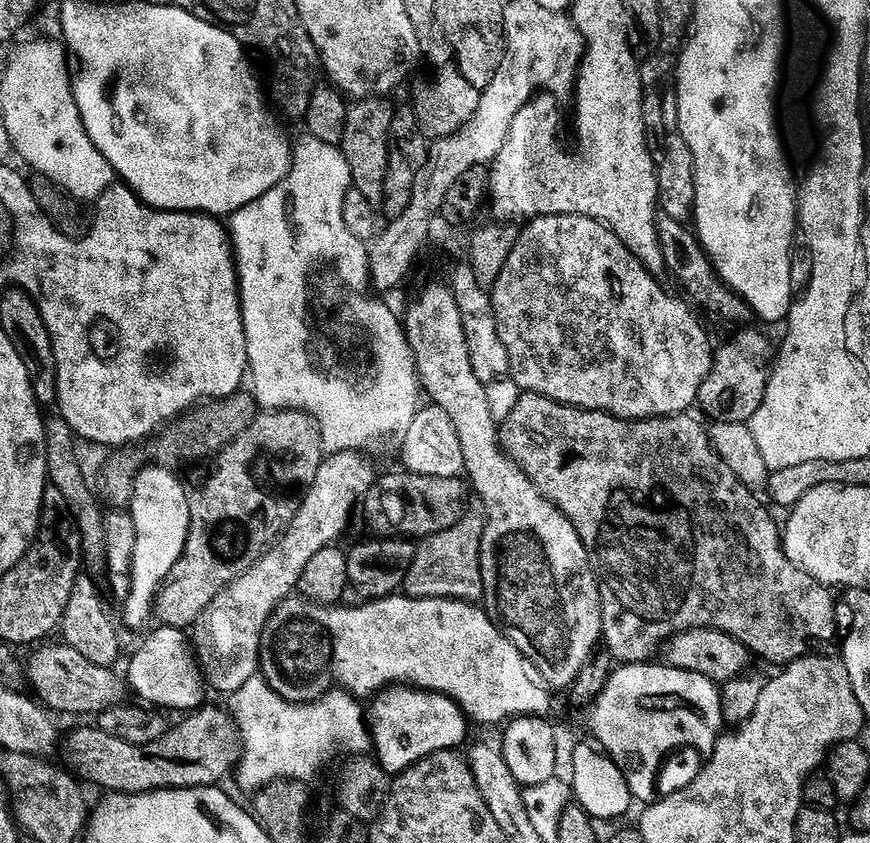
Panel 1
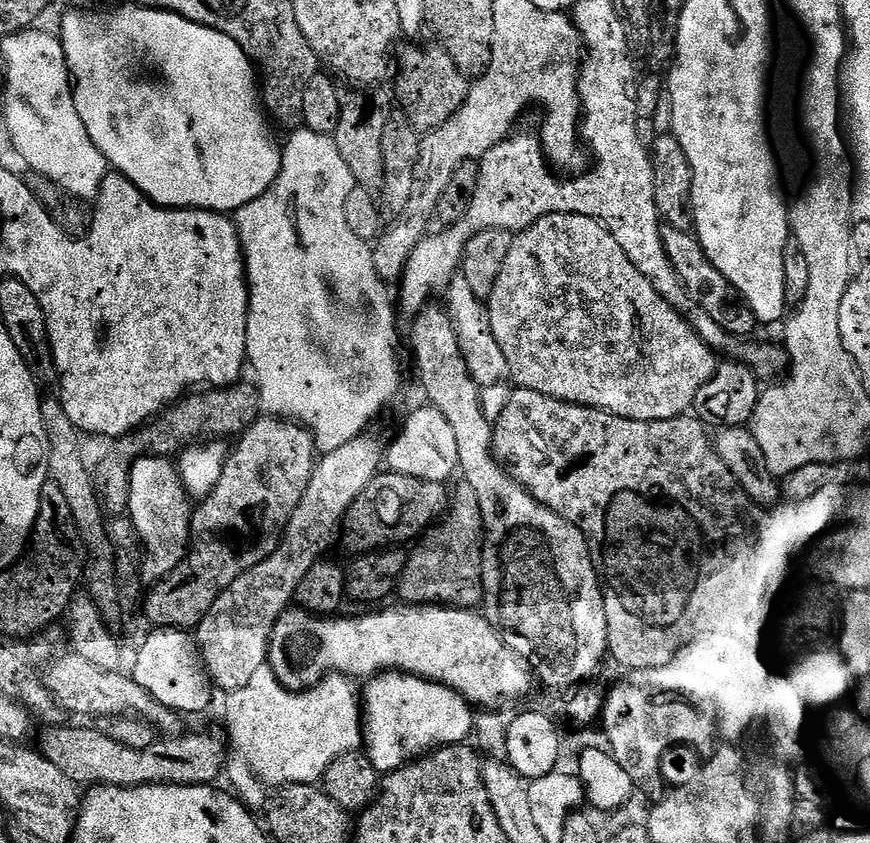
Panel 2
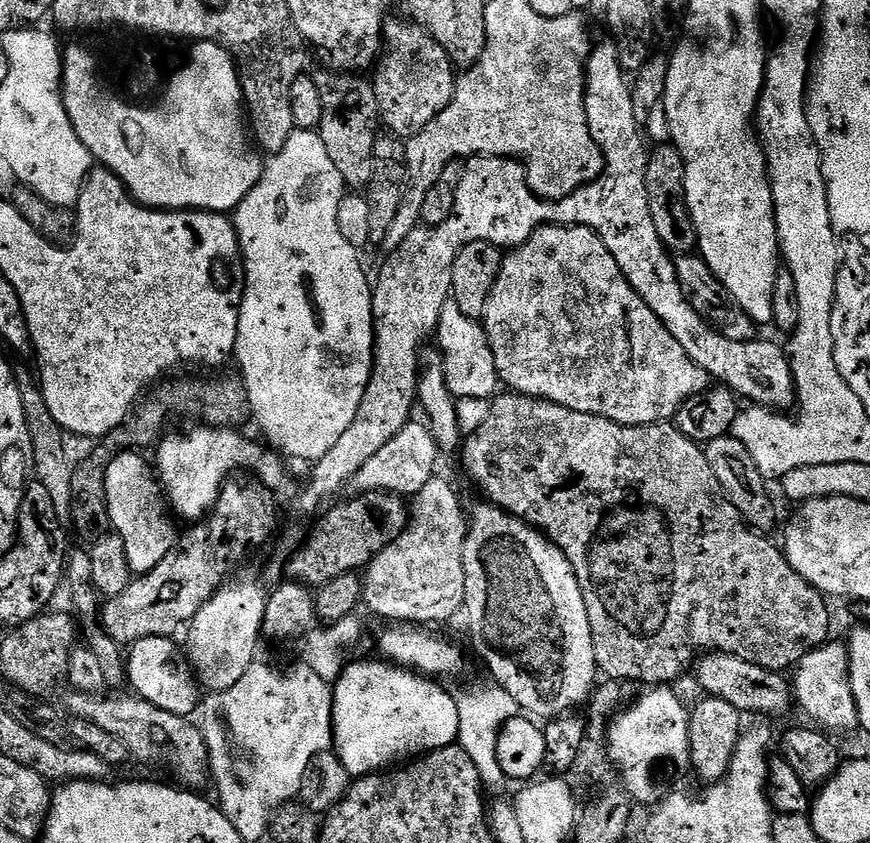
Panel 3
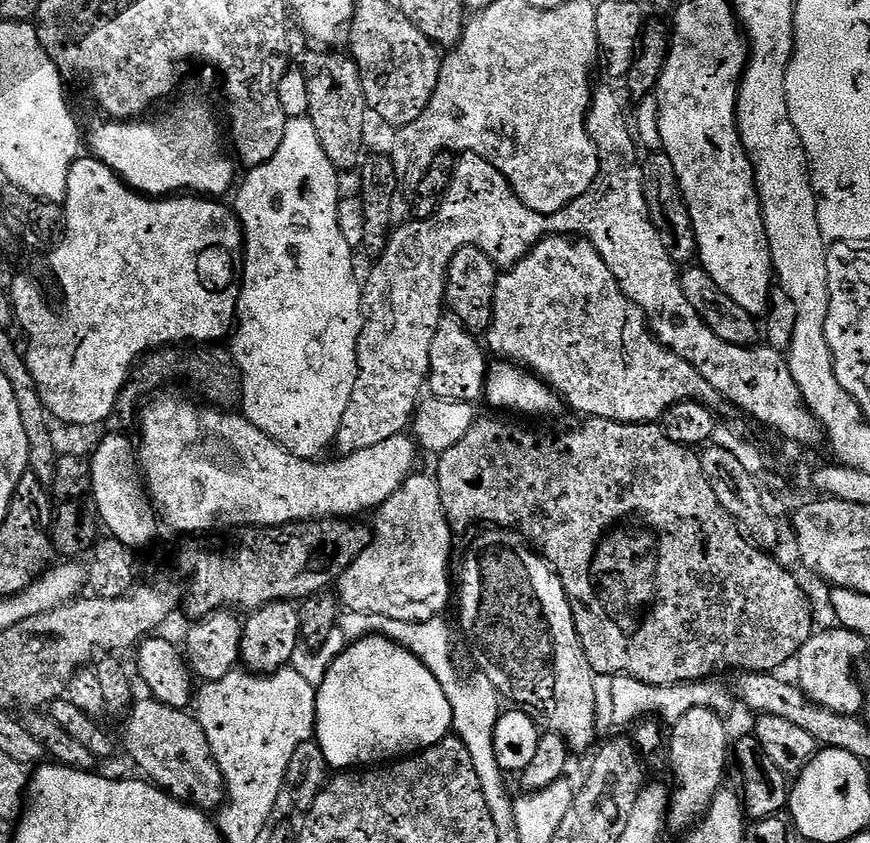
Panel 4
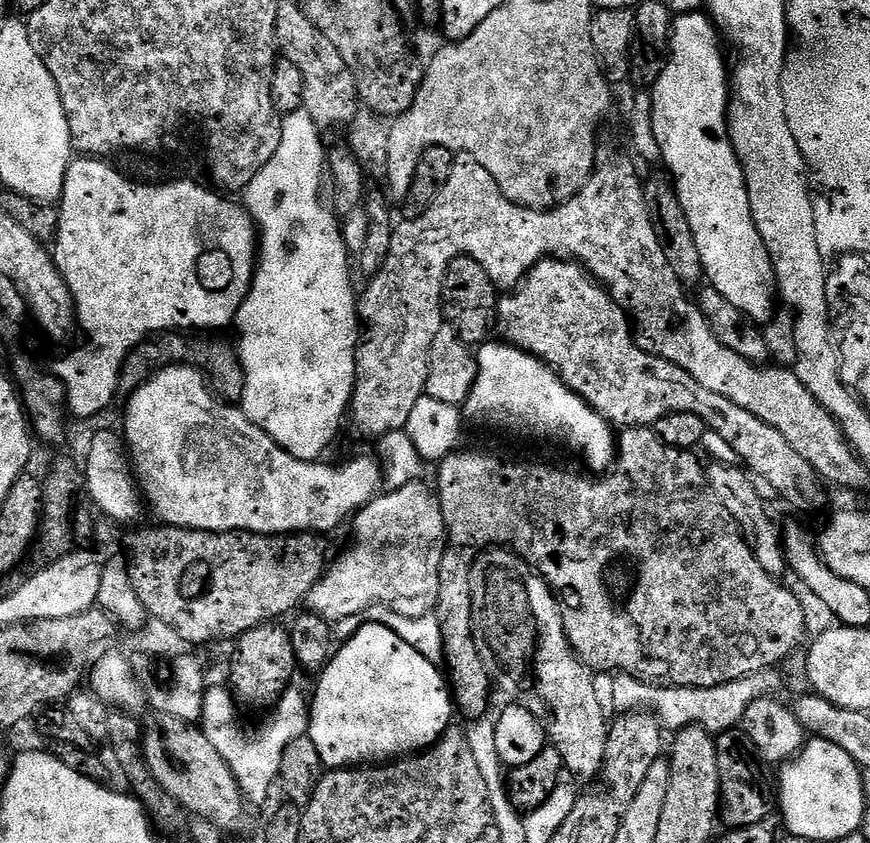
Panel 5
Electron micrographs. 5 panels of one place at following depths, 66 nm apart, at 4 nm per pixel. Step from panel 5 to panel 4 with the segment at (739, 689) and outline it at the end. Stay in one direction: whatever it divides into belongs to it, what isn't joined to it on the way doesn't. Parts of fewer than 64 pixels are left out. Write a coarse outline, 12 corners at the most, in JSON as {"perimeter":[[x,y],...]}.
{"perimeter":[[614,677],[614,724],[659,713],[667,725],[696,708],[727,715],[717,681],[654,687]]}

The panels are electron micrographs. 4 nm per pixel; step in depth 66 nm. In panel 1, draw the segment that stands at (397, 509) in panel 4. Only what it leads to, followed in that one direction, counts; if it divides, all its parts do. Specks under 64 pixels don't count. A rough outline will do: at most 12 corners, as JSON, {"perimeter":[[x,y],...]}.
{"perimeter":[[483,511],[419,545],[420,598],[476,598]]}

